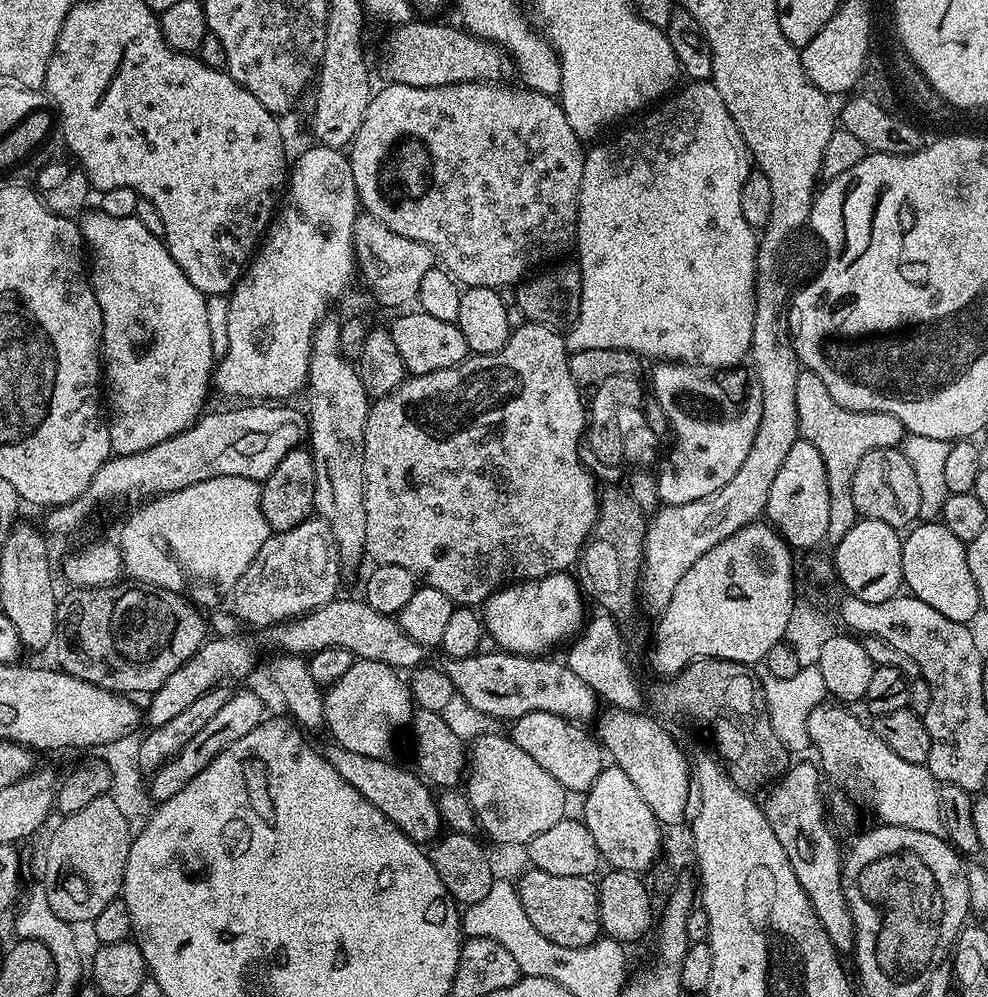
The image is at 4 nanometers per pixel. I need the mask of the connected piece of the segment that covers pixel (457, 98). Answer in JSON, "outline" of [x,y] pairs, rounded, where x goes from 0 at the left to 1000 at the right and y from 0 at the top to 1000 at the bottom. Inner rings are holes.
{"outline":[[[393,82],[388,86],[390,88],[386,92],[384,89],[378,95],[374,106],[370,106],[370,118],[366,118],[366,126],[362,126],[362,134],[354,145],[360,198],[364,201],[364,209],[371,216],[383,219],[383,223],[395,227],[399,235],[407,235],[407,239],[419,239],[419,243],[430,245],[449,272],[470,289],[510,291],[513,285],[525,286],[539,271],[570,258],[567,256],[574,249],[576,252],[580,248],[593,148],[592,145],[587,145],[590,144],[588,137],[581,134],[577,122],[573,122],[571,105],[566,99],[545,94],[529,86],[510,88],[514,86],[506,82],[457,84],[438,88]]]}

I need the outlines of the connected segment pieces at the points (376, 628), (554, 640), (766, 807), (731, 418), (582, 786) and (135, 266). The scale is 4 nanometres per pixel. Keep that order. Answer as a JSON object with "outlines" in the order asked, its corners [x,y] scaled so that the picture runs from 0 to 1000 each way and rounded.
{"outlines":[[[[341,600],[330,604],[330,608],[319,610],[309,618],[299,622],[288,622],[285,626],[276,626],[269,637],[273,645],[287,656],[308,658],[327,650],[349,650],[362,662],[391,664],[391,668],[402,672],[420,672],[430,665],[431,652],[415,636],[405,631],[404,625],[391,616],[383,616],[367,601],[347,602]]],[[[562,574],[556,578],[550,578],[548,582],[535,582],[533,584],[518,584],[513,588],[501,593],[493,602],[490,603],[488,607],[488,621],[490,624],[491,635],[499,642],[501,649],[503,651],[509,652],[511,654],[519,654],[525,658],[550,658],[552,656],[558,655],[558,650],[563,650],[567,645],[572,642],[572,644],[578,643],[580,639],[587,634],[589,627],[592,625],[593,617],[591,618],[591,606],[593,607],[593,599],[585,585],[584,579],[582,577],[576,576],[575,574]]],[[[803,765],[798,773],[776,791],[777,799],[771,802],[771,809],[775,824],[779,824],[779,832],[783,832],[787,845],[791,845],[791,853],[796,853],[796,861],[800,861],[800,869],[804,869],[804,877],[812,893],[816,893],[816,901],[820,901],[820,909],[824,917],[828,917],[840,945],[847,955],[857,957],[863,954],[866,934],[850,884],[852,851],[850,855],[850,847],[838,827],[840,814],[836,809],[836,798],[834,802],[833,796],[830,795],[831,771],[825,765],[822,766]]],[[[668,363],[663,368],[660,373],[660,393],[684,440],[680,445],[680,454],[671,458],[668,473],[664,477],[667,505],[689,506],[702,504],[702,499],[715,499],[735,487],[735,483],[747,475],[747,467],[751,467],[759,452],[763,435],[767,435],[767,419],[771,419],[771,387],[767,387],[767,379],[757,371],[737,371],[730,376],[733,377],[730,381],[724,381],[721,378],[724,376],[699,365]]],[[[537,714],[528,716],[528,720],[517,723],[517,742],[525,750],[532,752],[557,780],[565,780],[571,793],[576,796],[590,796],[601,788],[601,780],[613,769],[613,755],[604,739],[594,733],[594,729],[577,724],[573,720],[565,720],[565,716]]],[[[89,211],[80,218],[79,224],[85,244],[91,250],[91,280],[105,324],[103,385],[107,390],[107,417],[113,451],[119,457],[140,455],[144,451],[152,451],[152,447],[160,447],[160,443],[168,443],[168,439],[176,439],[180,434],[187,433],[207,412],[206,400],[211,397],[211,389],[213,393],[213,382],[217,372],[217,350],[213,339],[213,323],[209,319],[209,298],[200,291],[200,287],[196,287],[196,283],[192,283],[192,279],[188,279],[188,275],[184,275],[180,263],[176,263],[176,259],[170,254],[170,246],[165,240],[152,235],[152,231],[144,227],[138,216],[132,219],[111,219],[111,215],[106,213]]]]}

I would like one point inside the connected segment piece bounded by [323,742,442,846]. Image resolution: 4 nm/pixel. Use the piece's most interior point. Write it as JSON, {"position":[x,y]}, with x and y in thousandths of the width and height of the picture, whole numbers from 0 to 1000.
{"position":[406,796]}

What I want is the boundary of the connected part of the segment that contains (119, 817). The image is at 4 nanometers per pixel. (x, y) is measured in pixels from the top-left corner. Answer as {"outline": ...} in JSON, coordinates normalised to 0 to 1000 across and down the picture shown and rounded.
{"outline":[[[112,797],[95,800],[95,804],[79,812],[79,816],[66,818],[60,824],[62,826],[49,843],[43,884],[47,889],[51,912],[59,921],[74,929],[88,928],[122,898],[136,830],[119,812]]]}

